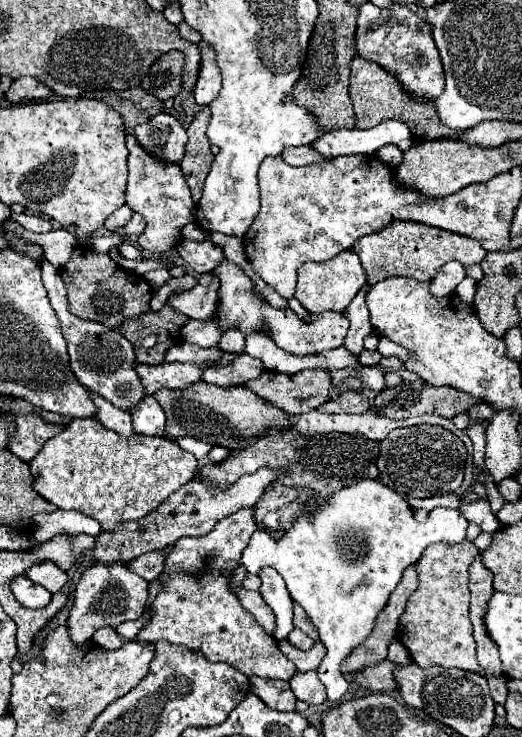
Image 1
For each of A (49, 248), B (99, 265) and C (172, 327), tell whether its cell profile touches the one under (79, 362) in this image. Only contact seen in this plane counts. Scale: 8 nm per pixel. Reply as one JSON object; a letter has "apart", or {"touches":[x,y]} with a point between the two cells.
{"A":{"touches":[51,264]},"B":{"touches":[75,314]},"C":{"touches":[131,343]}}

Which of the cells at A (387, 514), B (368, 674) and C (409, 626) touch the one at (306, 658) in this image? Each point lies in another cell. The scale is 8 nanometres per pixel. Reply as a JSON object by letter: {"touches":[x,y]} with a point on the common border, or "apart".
{"A":{"touches":[325,654]},"B":"apart","C":"apart"}

